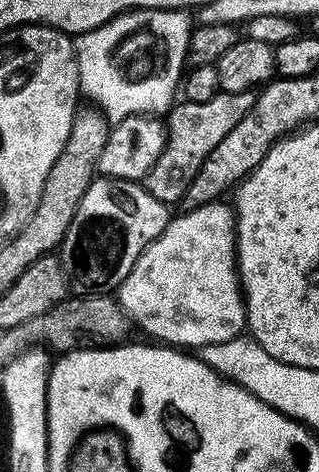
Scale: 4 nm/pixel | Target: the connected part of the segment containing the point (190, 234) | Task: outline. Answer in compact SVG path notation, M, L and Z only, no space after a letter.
M221 200L208 202L206 206L194 206L186 209L184 211L186 214L181 214L178 218L177 215L170 217L165 231L141 253L139 260L135 260L135 268L131 268L127 280L123 280L123 284L117 287L115 297L121 309L129 315L132 325L136 329L138 326L143 333L153 337L150 339L174 348L200 348L207 344L219 344L223 340L242 337L247 323L245 321L245 295L241 293L241 275L237 273L237 228L234 211L226 203L225 207L223 203L224 201Z

